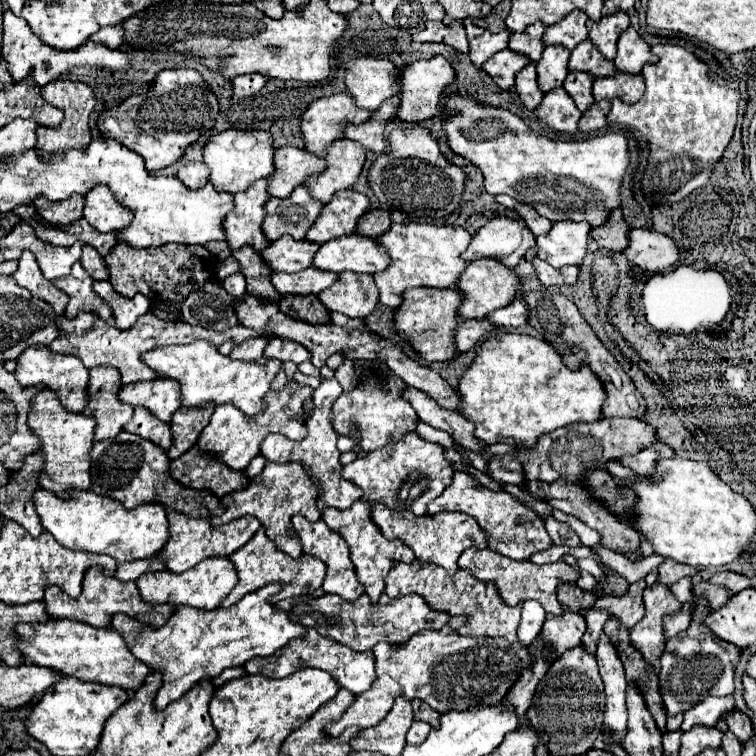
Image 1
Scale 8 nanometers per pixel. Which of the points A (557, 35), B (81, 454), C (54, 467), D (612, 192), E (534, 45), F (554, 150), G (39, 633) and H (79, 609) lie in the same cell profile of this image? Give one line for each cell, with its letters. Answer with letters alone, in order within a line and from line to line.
A
B C
D F
E
G
H

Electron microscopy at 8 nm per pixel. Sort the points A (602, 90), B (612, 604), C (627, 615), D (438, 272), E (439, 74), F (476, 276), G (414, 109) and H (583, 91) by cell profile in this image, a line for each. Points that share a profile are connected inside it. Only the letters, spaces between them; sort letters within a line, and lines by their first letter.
A
B C
D
E G
F
H

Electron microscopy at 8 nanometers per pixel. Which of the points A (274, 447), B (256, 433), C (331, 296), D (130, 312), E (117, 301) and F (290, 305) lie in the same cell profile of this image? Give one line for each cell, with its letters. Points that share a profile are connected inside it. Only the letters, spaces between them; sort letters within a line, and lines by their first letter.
A
B
C
D E
F

